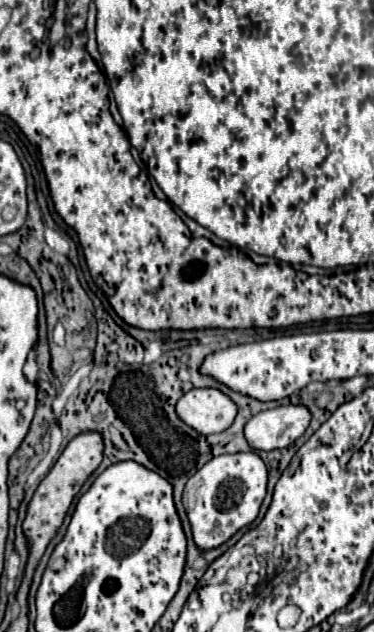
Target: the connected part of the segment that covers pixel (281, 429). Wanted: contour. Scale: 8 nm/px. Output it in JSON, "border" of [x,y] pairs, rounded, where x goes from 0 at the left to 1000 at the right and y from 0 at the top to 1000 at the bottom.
{"border":[[[751,641],[698,650],[655,669],[655,695],[682,714],[773,707],[826,676],[832,653],[810,641]]]}

